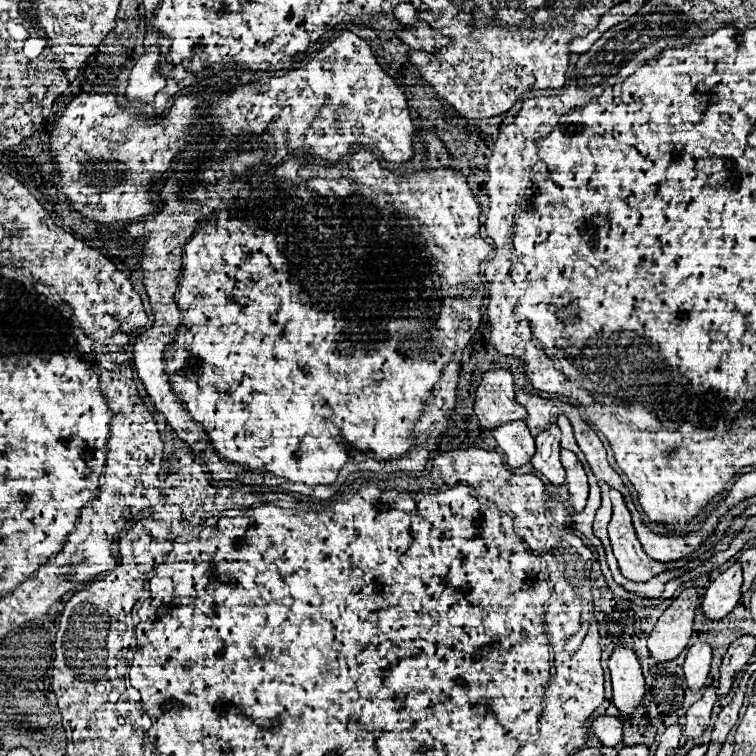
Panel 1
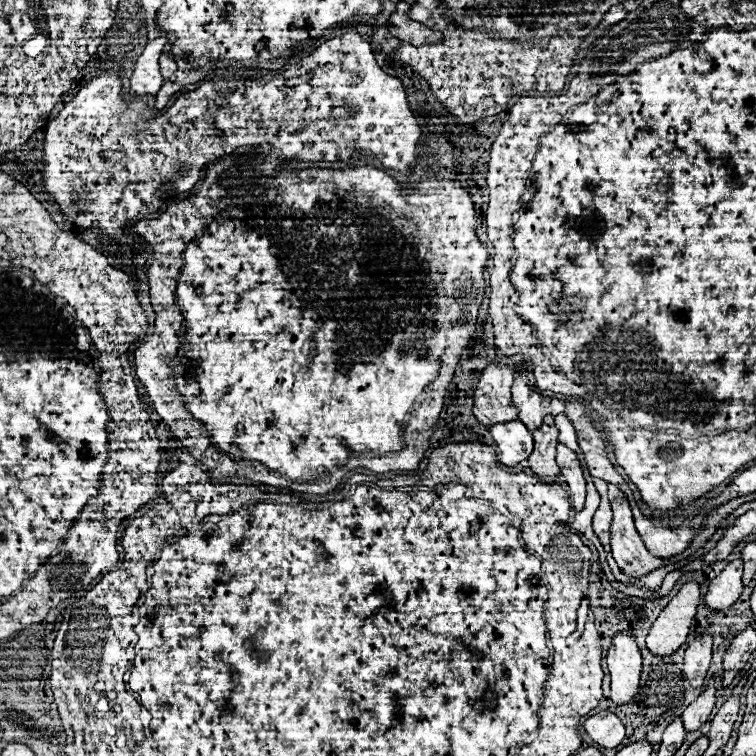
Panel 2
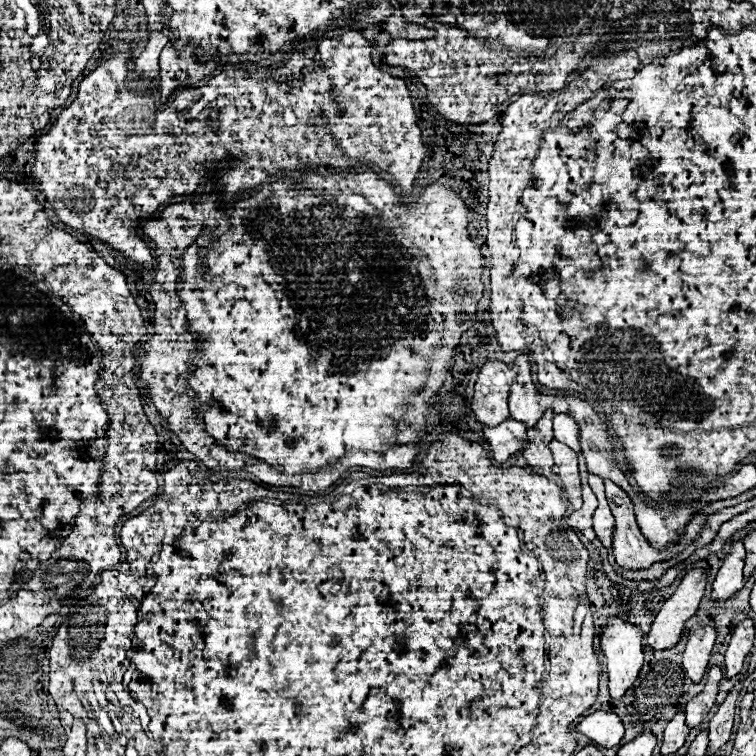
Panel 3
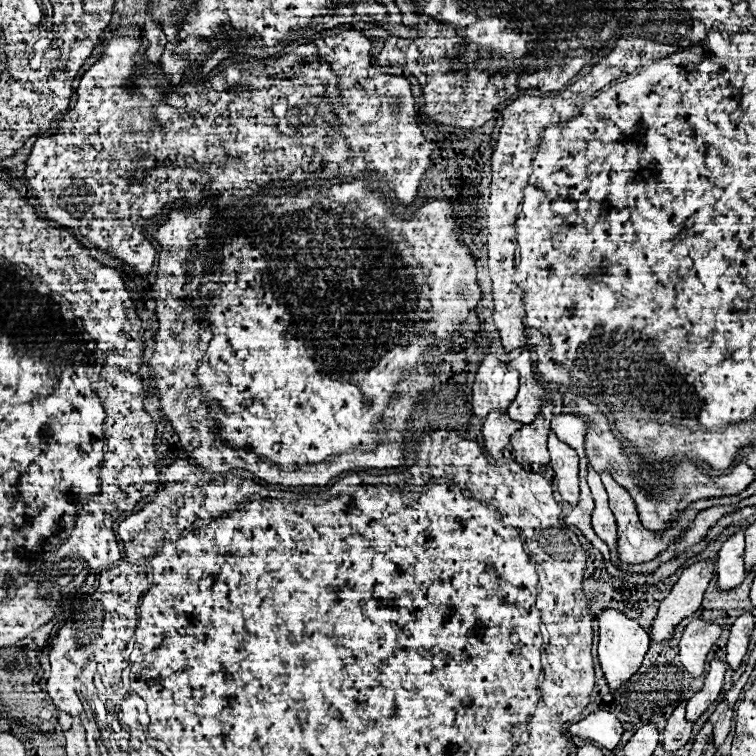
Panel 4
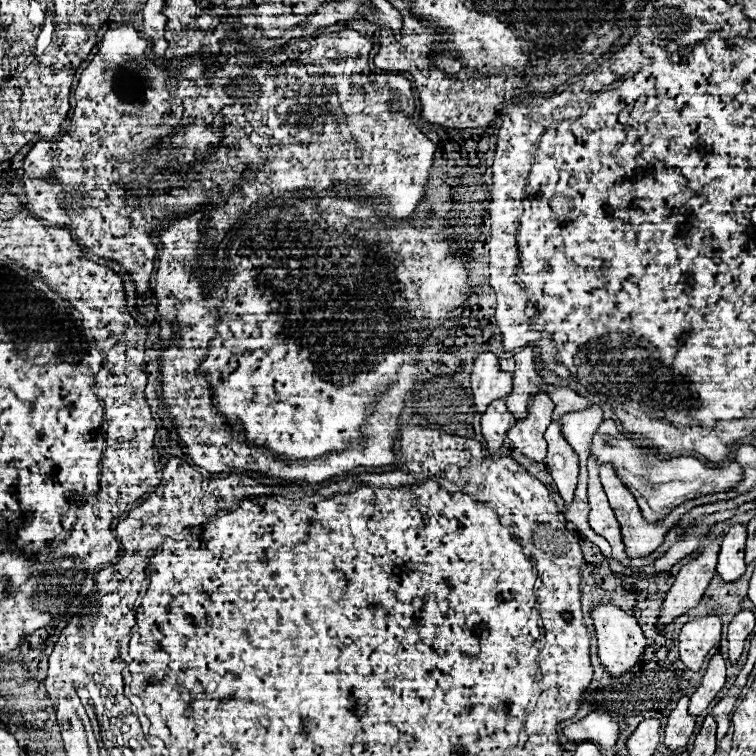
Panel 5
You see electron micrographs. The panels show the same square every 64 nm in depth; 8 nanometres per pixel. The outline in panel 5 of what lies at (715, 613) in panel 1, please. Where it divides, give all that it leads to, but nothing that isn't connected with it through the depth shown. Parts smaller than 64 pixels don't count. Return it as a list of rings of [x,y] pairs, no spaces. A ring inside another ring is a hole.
[[[734,524],[724,536],[722,550],[718,554],[718,574],[722,580],[732,582],[740,578],[746,570],[744,562],[744,546],[746,546],[746,526]]]

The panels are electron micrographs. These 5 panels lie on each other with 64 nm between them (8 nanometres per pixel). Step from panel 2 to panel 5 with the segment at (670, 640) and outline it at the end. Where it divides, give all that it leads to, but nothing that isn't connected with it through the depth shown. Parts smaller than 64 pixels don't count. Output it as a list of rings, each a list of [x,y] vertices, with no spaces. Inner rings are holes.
[[[716,536],[698,558],[690,560],[684,564],[676,576],[676,582],[666,594],[666,600],[662,604],[662,614],[658,618],[658,626],[670,624],[674,618],[686,614],[690,608],[694,608],[708,582],[716,574],[716,564],[718,564],[718,552],[720,552],[720,542],[722,536]]]

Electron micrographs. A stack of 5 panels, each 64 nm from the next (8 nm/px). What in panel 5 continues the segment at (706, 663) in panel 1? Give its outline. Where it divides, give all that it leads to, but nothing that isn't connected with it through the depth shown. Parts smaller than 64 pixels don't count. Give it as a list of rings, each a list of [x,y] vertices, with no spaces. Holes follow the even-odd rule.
[[[714,614],[700,616],[700,618],[684,624],[682,632],[678,636],[680,660],[690,670],[698,670],[702,666],[708,650],[720,642],[720,630],[722,630],[722,620]]]

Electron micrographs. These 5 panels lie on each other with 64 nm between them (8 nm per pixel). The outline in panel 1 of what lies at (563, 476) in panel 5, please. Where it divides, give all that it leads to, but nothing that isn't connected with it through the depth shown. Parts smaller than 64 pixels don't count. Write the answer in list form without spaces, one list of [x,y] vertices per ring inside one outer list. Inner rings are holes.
[[[562,448],[560,450],[560,462],[566,470],[566,484],[568,484],[568,492],[570,492],[570,506],[576,512],[582,512],[582,508],[586,506],[586,496],[588,496],[588,478],[586,472],[582,468],[582,464],[578,462],[576,454]]]

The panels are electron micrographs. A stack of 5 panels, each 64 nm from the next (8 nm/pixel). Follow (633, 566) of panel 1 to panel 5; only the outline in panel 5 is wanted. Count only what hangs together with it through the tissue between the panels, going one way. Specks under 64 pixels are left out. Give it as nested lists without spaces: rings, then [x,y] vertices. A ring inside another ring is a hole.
[[[602,464],[602,466],[600,466],[600,482],[602,482],[604,492],[608,494],[610,506],[612,506],[612,510],[616,512],[616,518],[618,518],[618,522],[620,522],[622,538],[624,538],[626,552],[628,552],[630,558],[648,556],[650,552],[654,552],[654,548],[658,548],[658,544],[664,540],[666,532],[668,532],[670,528],[678,526],[682,514],[686,514],[688,510],[694,508],[692,500],[688,500],[688,502],[684,504],[684,510],[680,510],[680,506],[678,506],[676,510],[672,510],[672,512],[670,512],[668,516],[664,516],[662,520],[658,520],[658,522],[648,522],[648,520],[644,520],[644,516],[642,516],[642,512],[640,512],[640,508],[638,508],[638,504],[636,504],[636,498],[628,492],[628,488],[626,488],[626,486],[620,482],[620,478],[616,476],[616,470],[612,468],[612,464]]]

